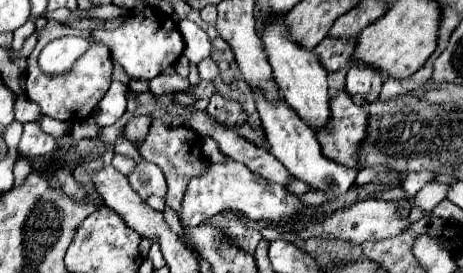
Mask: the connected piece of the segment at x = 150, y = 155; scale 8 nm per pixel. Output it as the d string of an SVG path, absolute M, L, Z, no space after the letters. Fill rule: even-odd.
M152 120L150 130L146 134L146 140L142 142L134 142L134 146L138 148L140 156L146 162L154 162L162 168L166 182L168 182L168 192L166 192L166 204L170 208L174 208L176 212L180 212L180 202L186 190L186 174L200 174L206 168L206 162L202 160L202 140L200 136L190 130L190 128L170 128L166 124L162 124L160 120Z

